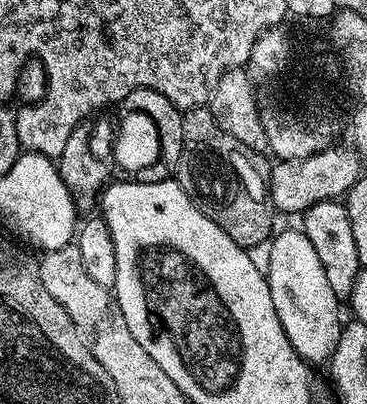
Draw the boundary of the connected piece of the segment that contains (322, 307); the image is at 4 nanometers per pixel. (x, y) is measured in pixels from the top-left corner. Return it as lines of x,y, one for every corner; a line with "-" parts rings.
298,227
275,232
271,245
266,282
272,291
272,307
276,307
276,315
280,315
284,335
288,335
288,343
292,343
303,361
329,362
330,356
336,351
336,339
340,339
344,321
338,318
340,299
332,295
332,286
324,276
324,266
316,256
316,247
308,243
306,234

